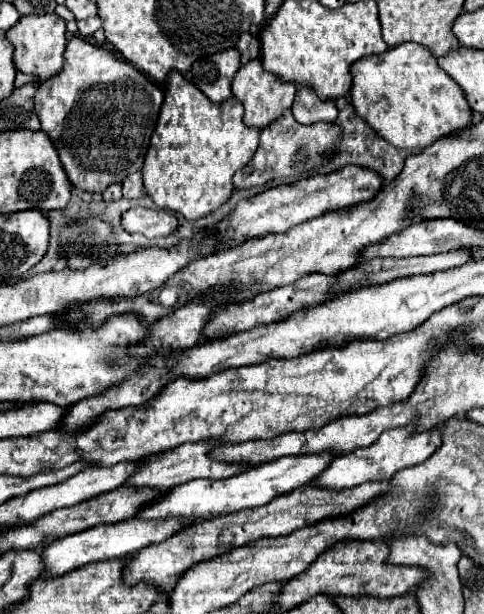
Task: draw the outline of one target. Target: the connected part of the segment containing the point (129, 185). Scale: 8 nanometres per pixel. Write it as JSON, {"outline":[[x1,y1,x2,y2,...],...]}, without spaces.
{"outline":[[133,173,123,181,123,197,127,199,137,199,143,193,143,179,141,173]]}

